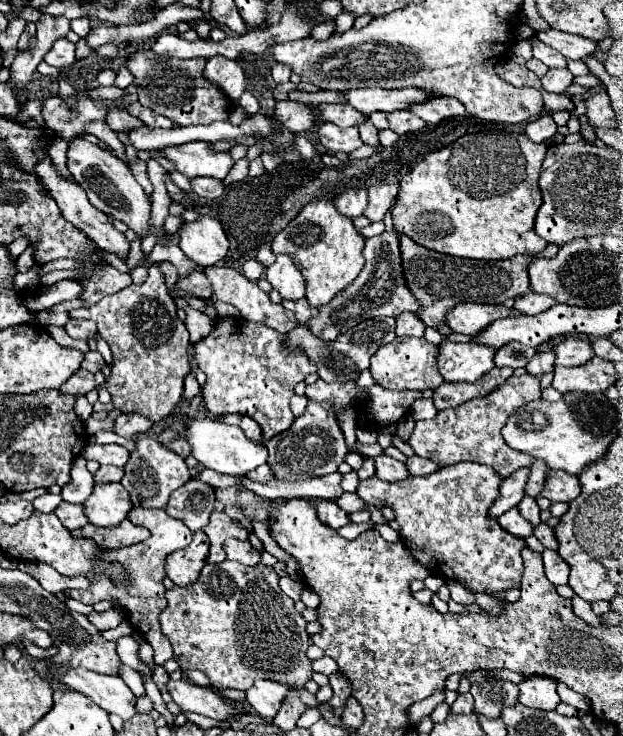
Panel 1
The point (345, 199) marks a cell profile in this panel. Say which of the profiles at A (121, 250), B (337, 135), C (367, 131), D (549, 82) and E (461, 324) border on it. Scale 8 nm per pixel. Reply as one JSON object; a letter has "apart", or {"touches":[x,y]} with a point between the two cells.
{"A":"apart","B":"apart","C":"apart","D":"apart","E":"apart"}

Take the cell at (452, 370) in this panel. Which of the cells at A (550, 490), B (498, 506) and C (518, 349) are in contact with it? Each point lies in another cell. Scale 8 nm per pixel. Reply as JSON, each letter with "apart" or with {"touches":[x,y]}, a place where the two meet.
{"A":"apart","B":"apart","C":{"touches":[493,357]}}

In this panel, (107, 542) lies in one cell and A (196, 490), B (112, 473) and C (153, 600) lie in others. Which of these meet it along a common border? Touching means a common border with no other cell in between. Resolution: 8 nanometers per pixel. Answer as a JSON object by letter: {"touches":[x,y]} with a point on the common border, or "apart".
{"A":"apart","B":"apart","C":{"touches":[135,543]}}

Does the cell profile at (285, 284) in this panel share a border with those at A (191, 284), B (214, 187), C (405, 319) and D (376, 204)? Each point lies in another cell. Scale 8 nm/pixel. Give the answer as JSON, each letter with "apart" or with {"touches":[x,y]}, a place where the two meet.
{"A":"apart","B":"apart","C":"apart","D":"apart"}

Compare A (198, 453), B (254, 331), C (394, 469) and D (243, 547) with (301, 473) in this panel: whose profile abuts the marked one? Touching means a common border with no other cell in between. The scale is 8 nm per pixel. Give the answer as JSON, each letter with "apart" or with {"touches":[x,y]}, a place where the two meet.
{"A":{"touches":[266,450]},"B":{"touches":[281,431]},"C":"apart","D":"apart"}

